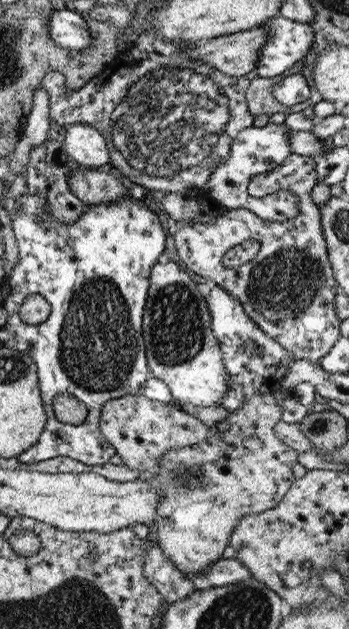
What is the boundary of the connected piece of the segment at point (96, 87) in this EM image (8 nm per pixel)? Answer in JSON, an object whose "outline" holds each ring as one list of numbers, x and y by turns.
{"outline":[[152,29,144,31,134,46,119,50,114,61,84,87,65,91,64,99,50,95,50,121,66,127,75,123,95,127,106,139,113,172,148,190,176,192,202,188,214,168,227,161,231,143,238,132,254,123,244,95,252,75,226,76,200,59,190,59,188,50,194,47,194,44,182,41,164,41,158,37,158,29,156,33,152,33]]}

